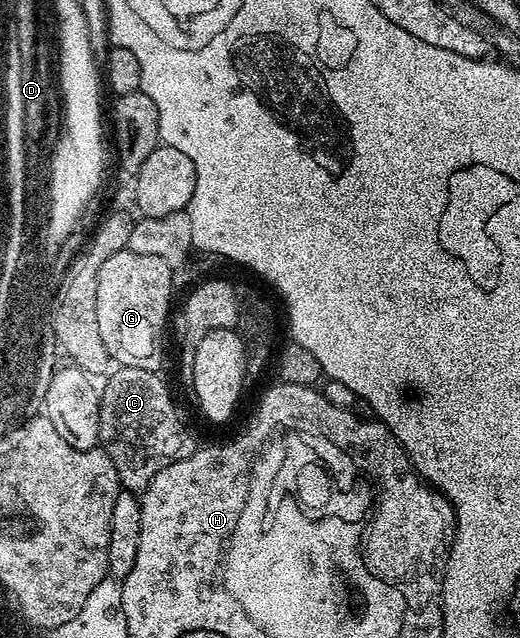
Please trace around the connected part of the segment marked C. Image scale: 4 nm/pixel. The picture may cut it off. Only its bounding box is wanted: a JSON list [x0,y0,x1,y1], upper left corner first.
[99,366,198,493]

